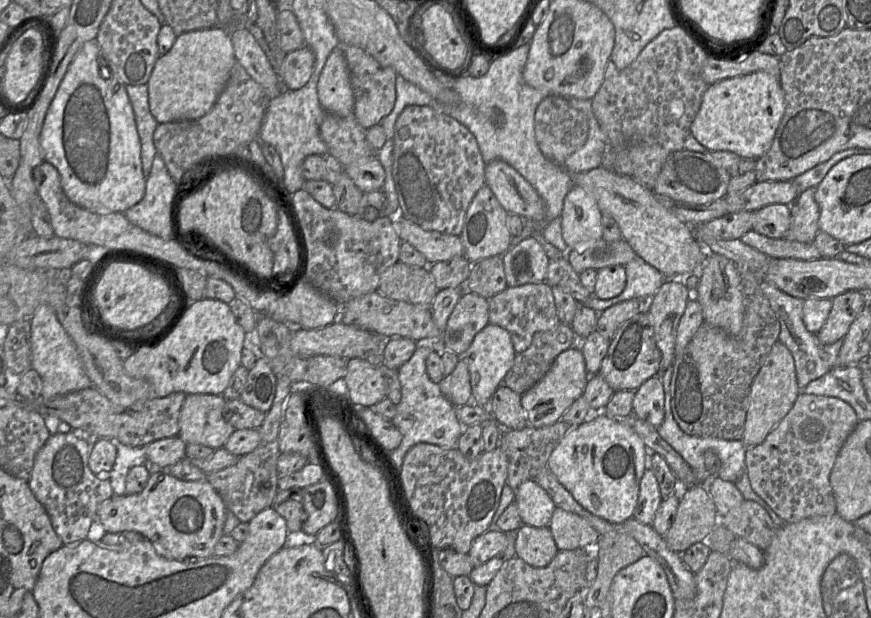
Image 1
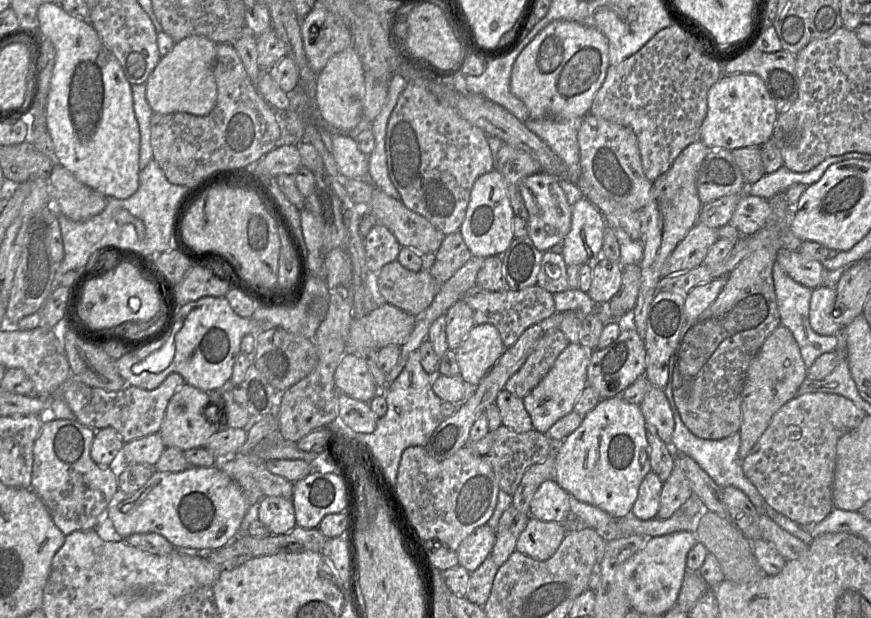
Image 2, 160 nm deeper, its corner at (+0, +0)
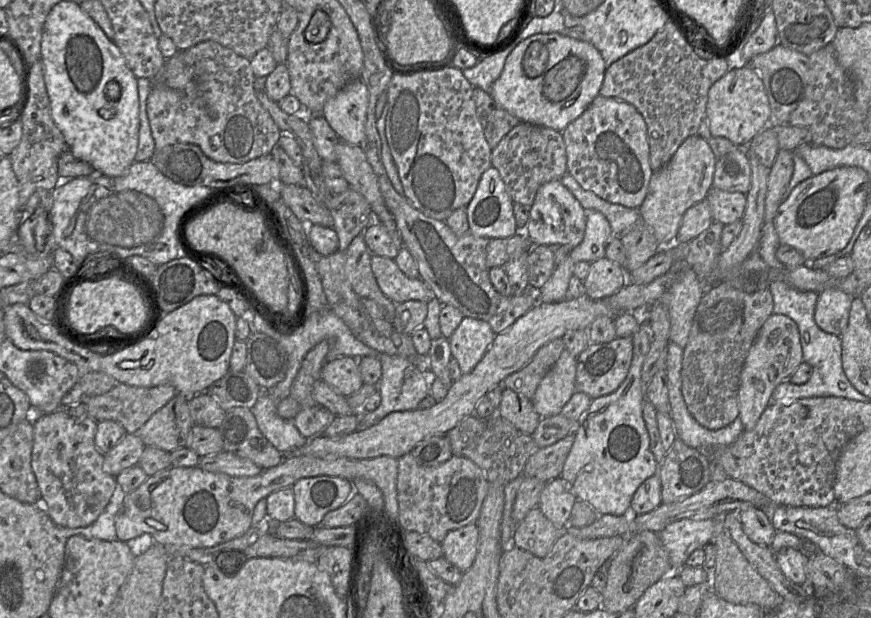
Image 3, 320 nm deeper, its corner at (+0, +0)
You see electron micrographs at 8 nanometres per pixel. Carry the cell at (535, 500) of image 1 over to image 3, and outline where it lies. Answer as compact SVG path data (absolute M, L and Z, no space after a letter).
M555 478L544 485L537 507L554 525L565 528L576 500L576 495L564 480Z

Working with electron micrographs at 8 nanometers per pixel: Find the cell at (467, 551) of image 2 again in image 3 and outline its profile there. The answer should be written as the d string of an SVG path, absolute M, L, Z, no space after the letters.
M475 523L449 531L441 542L443 557L461 572L466 572L476 558L478 537Z

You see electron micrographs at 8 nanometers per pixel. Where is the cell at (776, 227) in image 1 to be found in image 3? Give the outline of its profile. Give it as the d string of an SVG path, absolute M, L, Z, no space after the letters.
M712 187L704 199L708 202L713 220L723 225L742 220L747 197L742 192L728 192Z

